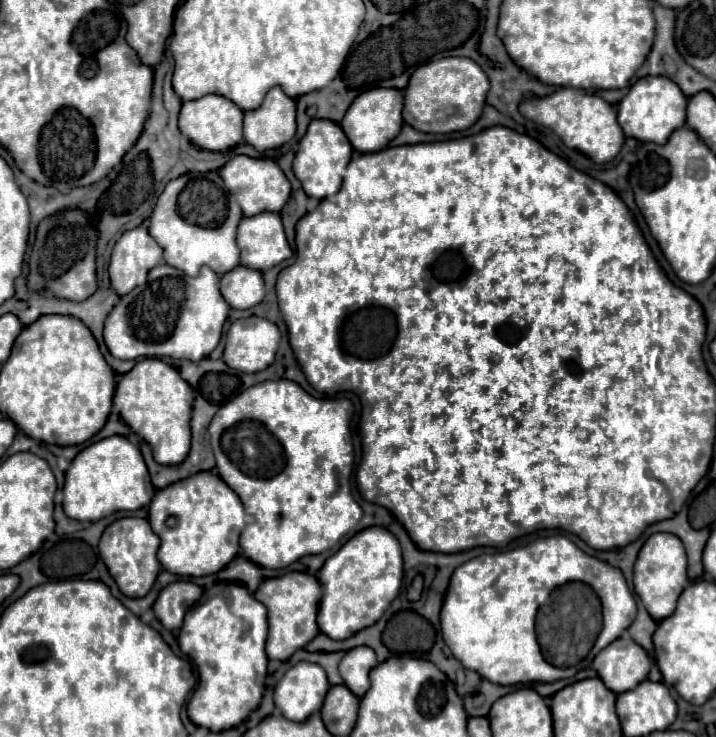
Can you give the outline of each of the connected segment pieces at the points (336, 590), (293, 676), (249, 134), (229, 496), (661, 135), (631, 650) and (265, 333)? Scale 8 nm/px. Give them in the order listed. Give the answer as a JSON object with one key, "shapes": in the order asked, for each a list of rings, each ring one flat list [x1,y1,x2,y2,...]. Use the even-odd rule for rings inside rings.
{"shapes":[[[382,526,364,528,324,562,316,578,322,586,318,626,332,640,344,640,372,626,398,596,402,584,400,544,396,536]],[[298,662,274,688,274,704,288,720,306,720,322,708,328,688,330,684,320,664]],[[280,86,268,90,258,110,244,112,244,140,258,152,278,148,296,134,296,102]],[[198,472,184,480,172,482,166,488,156,490,148,520,152,530,160,536,162,544,158,548,158,560,164,570,178,576,206,576,222,570,240,552,238,536,244,528,244,506,240,498,224,480,214,472],[174,516,176,526,168,528,166,518]],[[644,76,636,84,630,86,630,92,618,102,618,124,622,126,624,134,636,138,640,142,656,142,664,144,668,136,684,126,688,98,684,92,666,76]],[[622,636,596,654,592,666,600,680,620,694,636,688,640,680,646,680,650,672,650,658,630,636]],[[258,316,236,320,226,334,224,362,240,372,258,372,274,362,280,332,274,322]]]}

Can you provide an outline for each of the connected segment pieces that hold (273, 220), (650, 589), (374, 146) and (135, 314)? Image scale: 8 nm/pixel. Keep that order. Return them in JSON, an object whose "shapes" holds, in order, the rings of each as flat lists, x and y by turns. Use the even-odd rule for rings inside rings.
{"shapes":[[[262,212,250,218,244,216,238,226,236,244,240,248,242,264,260,272,292,256,280,214,276,212]],[[666,532,652,534,640,548,634,564,634,592,654,620,664,620,674,612,676,600,688,582,690,580,686,576,686,552,682,540]],[[372,88,362,92,350,104,340,126,344,128,348,140,352,140,354,150,358,152,376,152,382,150,402,128,402,90,396,88]],[[158,264,148,272,148,280,144,286,134,288,130,294,122,296,114,310,108,314,104,322,104,342,114,358,120,360,134,360,134,358,188,358,188,360,202,360,206,358,220,342,222,326,228,318,228,302,220,296,218,288,218,274,212,272,208,266,200,268,200,274,190,278,182,270,172,268,168,264]]]}

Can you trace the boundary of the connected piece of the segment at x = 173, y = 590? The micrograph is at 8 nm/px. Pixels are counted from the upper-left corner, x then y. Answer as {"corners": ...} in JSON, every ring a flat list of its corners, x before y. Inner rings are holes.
{"corners":[[178,580,162,588,158,600,154,602,154,614,164,628,180,628,184,612,200,598,202,588,190,580]]}

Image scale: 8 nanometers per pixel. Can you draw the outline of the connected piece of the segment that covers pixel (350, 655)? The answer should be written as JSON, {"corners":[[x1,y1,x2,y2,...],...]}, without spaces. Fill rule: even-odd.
{"corners":[[358,646,352,648,344,654,344,658,340,660,340,676,344,680,344,684,358,696,362,698,364,692,370,688,370,680,368,674,370,670,378,664,376,654,372,648,368,646]]}

